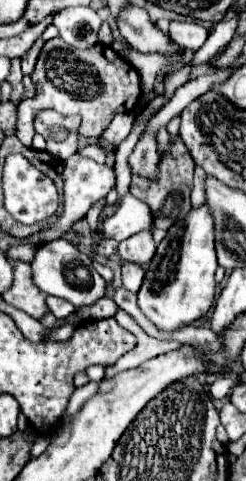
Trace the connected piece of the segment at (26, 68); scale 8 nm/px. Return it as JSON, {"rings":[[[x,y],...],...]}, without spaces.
{"rings":[[[37,38],[35,40],[35,44],[27,50],[27,54],[21,58],[21,66],[23,66],[23,74],[25,76],[29,76],[31,72],[33,72],[33,68],[35,68],[35,62],[37,62],[37,56],[39,56],[39,52],[41,52],[41,48],[43,48],[43,38]]]}

